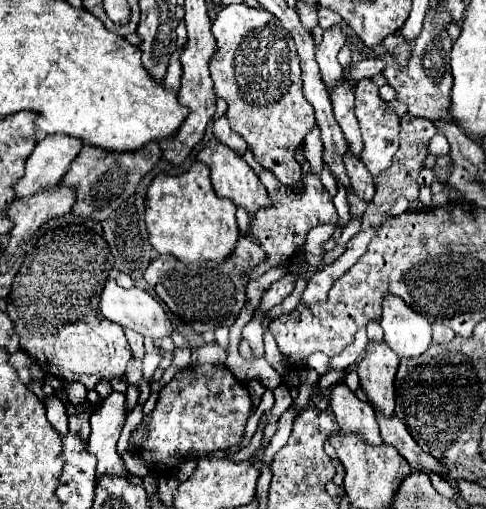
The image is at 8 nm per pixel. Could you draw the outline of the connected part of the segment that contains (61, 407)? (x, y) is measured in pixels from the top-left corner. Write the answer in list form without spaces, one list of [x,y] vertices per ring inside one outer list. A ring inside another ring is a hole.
[[[47,396],[47,398],[45,398],[45,408],[47,408],[47,420],[51,422],[51,426],[53,426],[61,436],[65,436],[65,432],[69,430],[65,404],[63,404],[57,396]]]

